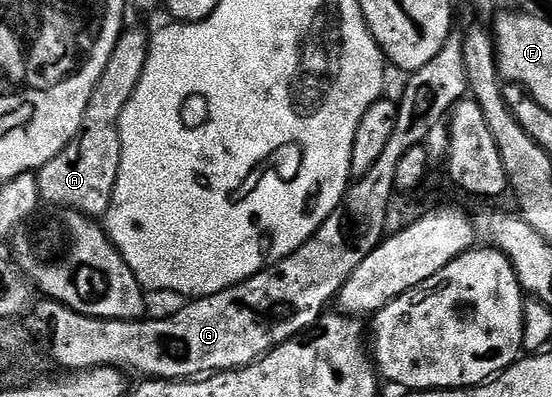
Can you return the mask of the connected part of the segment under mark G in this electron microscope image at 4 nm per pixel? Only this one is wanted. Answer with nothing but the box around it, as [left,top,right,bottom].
[37,35,468,381]

